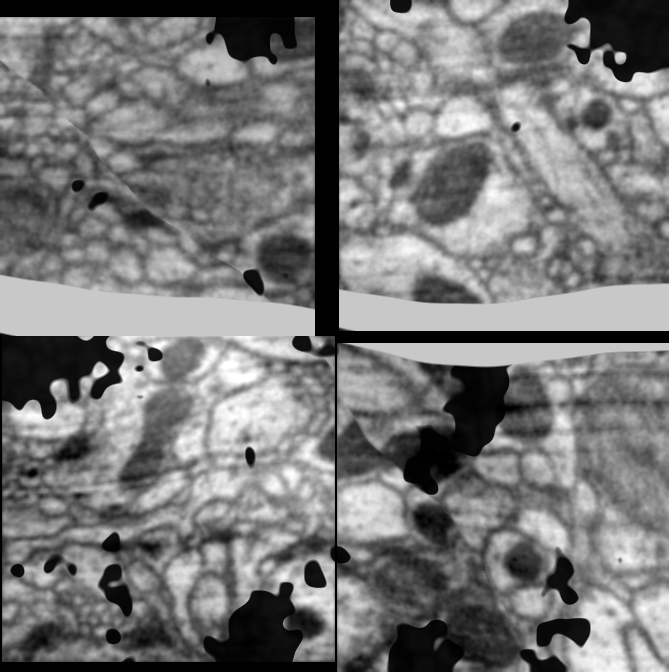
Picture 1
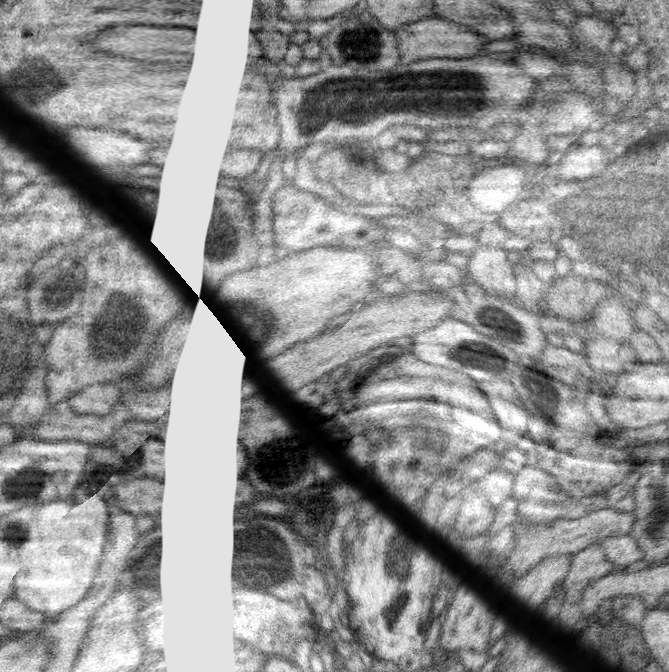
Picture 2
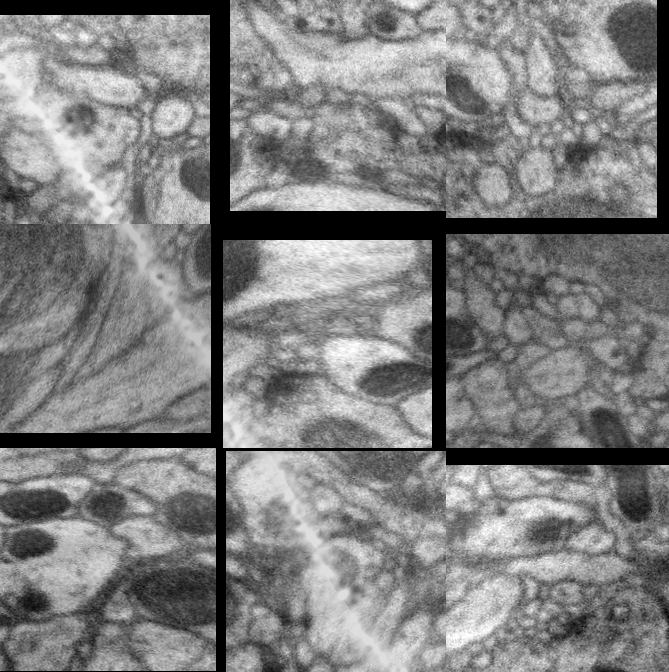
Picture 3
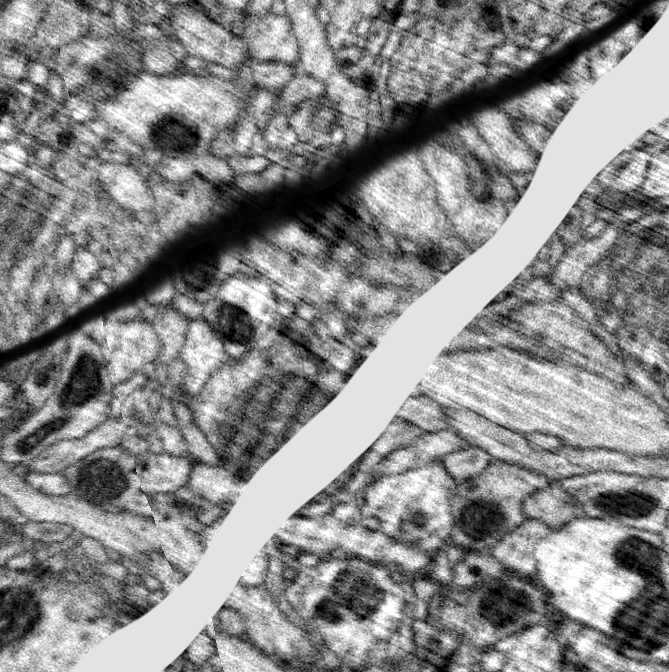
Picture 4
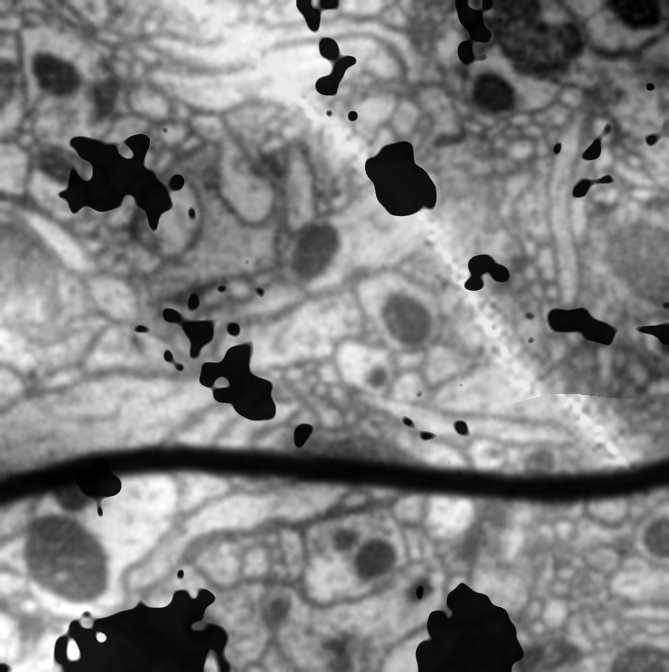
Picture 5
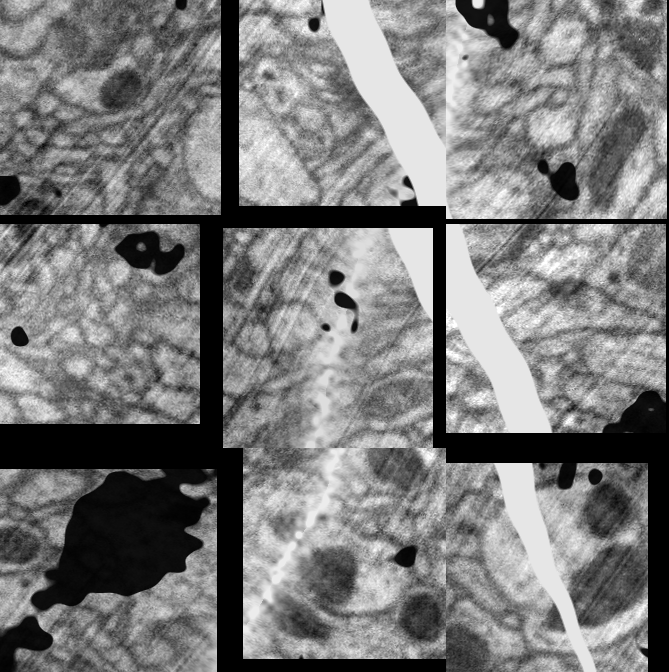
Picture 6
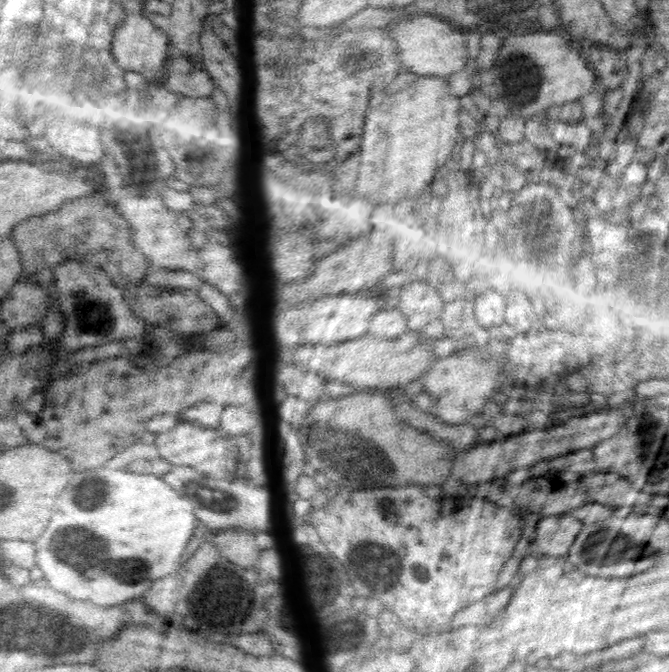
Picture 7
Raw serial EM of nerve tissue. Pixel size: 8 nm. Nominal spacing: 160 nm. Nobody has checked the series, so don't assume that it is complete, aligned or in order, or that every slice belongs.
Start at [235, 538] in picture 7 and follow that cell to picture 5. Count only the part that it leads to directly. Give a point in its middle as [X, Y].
[222, 562]

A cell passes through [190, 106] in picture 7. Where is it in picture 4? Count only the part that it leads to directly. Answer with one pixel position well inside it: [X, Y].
[509, 148]

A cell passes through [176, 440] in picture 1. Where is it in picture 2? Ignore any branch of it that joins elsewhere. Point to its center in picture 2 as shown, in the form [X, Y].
[504, 401]

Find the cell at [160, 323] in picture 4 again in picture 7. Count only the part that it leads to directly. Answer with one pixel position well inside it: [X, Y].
[422, 303]

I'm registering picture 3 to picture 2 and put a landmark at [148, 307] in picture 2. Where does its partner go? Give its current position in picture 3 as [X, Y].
[154, 324]

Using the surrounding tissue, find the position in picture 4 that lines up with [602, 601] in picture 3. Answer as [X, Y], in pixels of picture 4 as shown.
[21, 541]

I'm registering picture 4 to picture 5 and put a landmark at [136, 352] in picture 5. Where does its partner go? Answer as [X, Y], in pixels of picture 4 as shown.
[568, 338]

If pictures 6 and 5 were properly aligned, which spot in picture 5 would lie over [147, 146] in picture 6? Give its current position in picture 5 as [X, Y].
[483, 159]

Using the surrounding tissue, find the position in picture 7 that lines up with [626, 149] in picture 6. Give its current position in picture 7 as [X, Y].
[120, 153]

